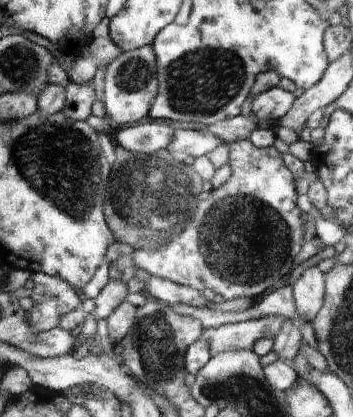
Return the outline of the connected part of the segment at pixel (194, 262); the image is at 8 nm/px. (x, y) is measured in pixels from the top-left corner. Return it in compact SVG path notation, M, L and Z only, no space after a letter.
M238 140L228 144L230 147L230 166L232 169L232 174L230 180L225 183L224 186L213 189L208 187L212 192L211 197L201 200L193 212L192 219L189 220L187 227L179 234L176 235L171 240L167 240L167 245L159 248L158 250L148 252L147 250L135 250L132 253L132 258L134 259L134 265L137 269L141 269L150 273L152 276L157 276L166 280L171 280L172 282L194 287L202 292L204 289L211 289L213 293L219 293L225 300L230 300L233 298L257 298L258 295L263 295L265 291L273 289L278 286L279 281L284 275L289 273L289 269L293 267L295 258L302 248L302 236L304 234L303 220L301 220L302 211L297 206L298 193L296 192L296 181L297 178L293 176L293 173L285 166L283 162L283 156L280 151L273 145L263 149L255 147L251 141Z

